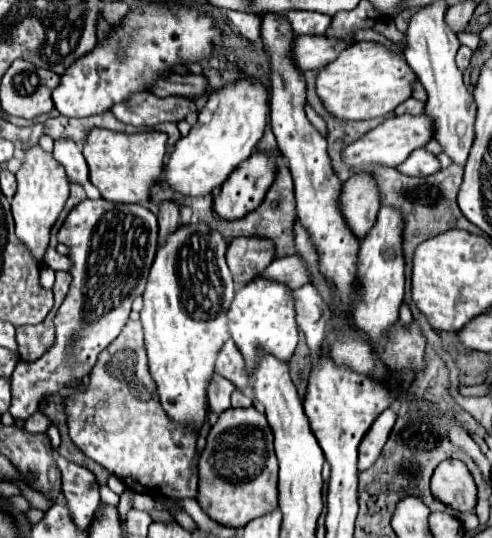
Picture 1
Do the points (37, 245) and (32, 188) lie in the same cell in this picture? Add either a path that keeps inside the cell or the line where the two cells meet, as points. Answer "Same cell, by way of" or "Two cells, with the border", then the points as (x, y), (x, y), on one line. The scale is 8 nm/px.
Same cell, by way of (31, 218)

